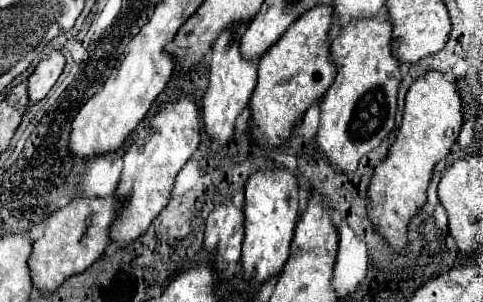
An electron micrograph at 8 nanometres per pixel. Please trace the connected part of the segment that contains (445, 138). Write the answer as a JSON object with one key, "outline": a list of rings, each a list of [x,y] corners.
{"outline":[[[430,69],[412,83],[406,93],[404,119],[398,137],[394,147],[390,147],[390,157],[386,157],[386,161],[374,169],[368,195],[370,221],[378,225],[378,231],[386,237],[394,251],[402,251],[406,247],[406,225],[410,217],[424,205],[432,169],[456,143],[462,121],[462,99],[456,81],[448,81],[444,73]]]}

